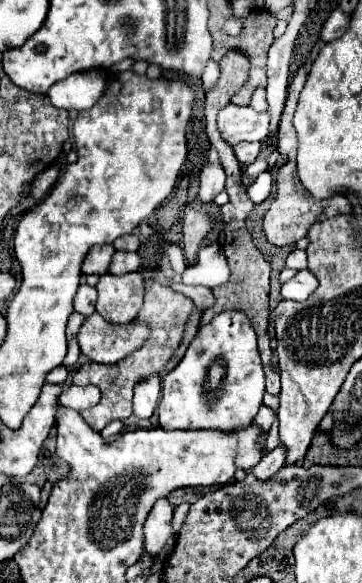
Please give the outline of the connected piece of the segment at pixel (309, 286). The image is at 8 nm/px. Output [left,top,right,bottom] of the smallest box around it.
[281,269,317,301]

